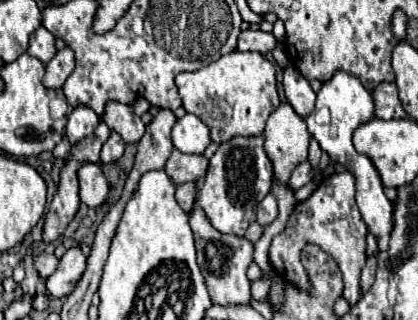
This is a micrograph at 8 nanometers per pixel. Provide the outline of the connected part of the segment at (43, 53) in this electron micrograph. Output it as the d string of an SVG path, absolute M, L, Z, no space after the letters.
M38 27L30 35L30 47L28 53L42 63L48 63L56 55L56 45L54 45L54 35L46 27Z

